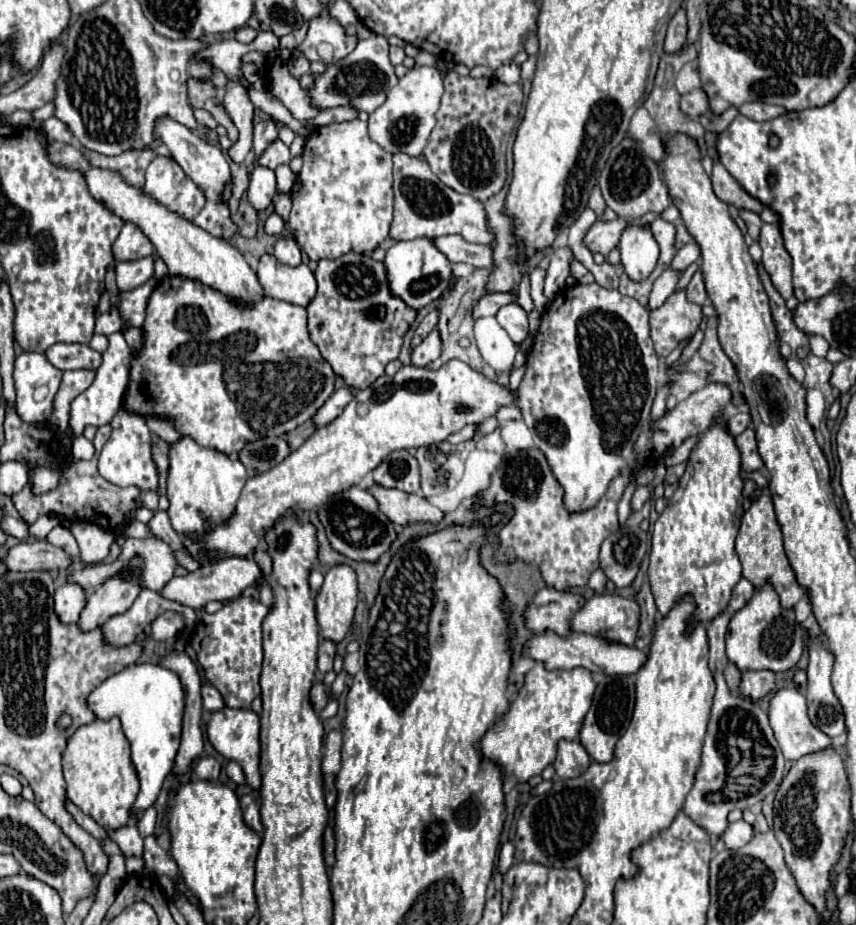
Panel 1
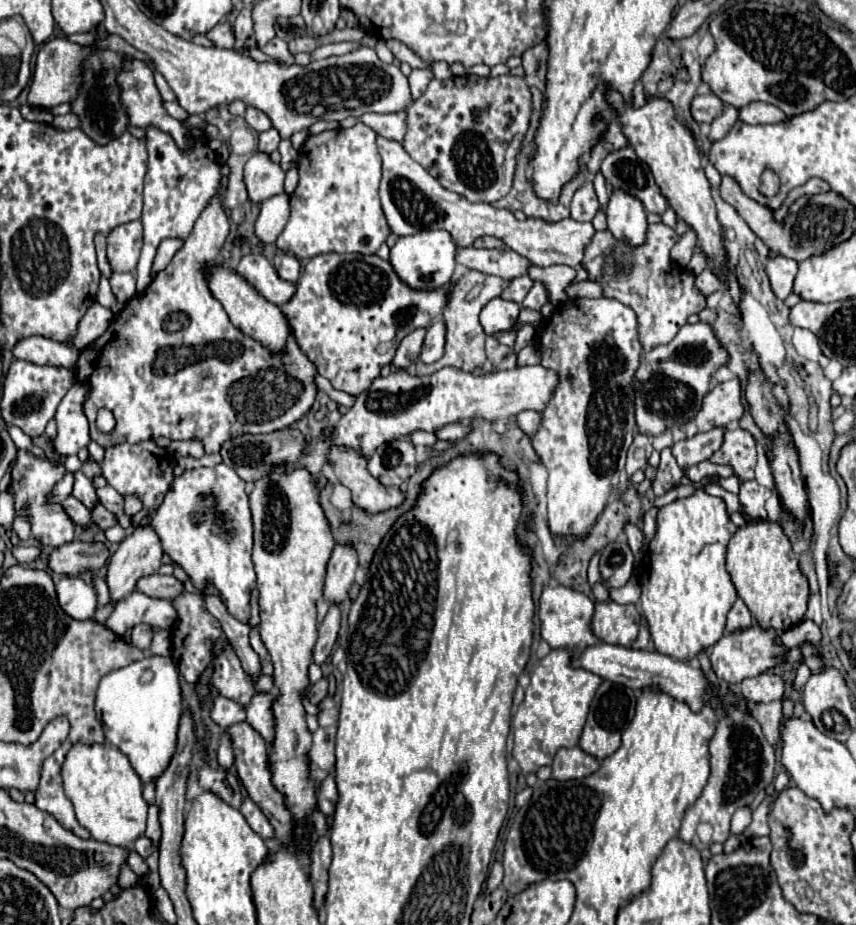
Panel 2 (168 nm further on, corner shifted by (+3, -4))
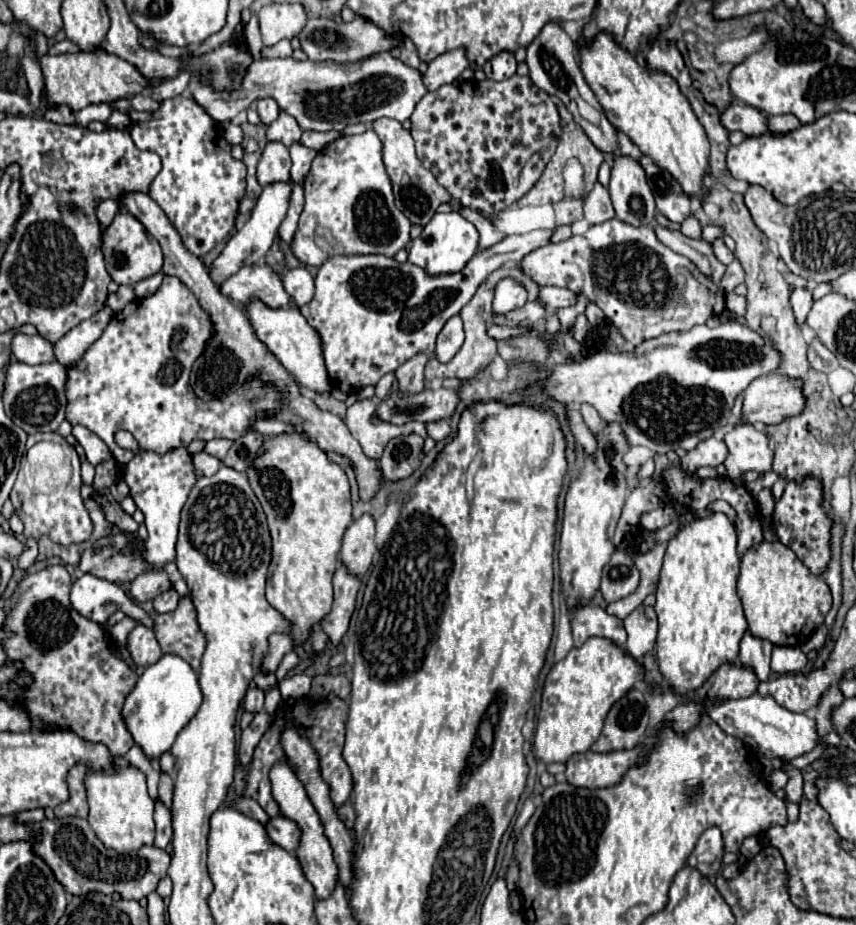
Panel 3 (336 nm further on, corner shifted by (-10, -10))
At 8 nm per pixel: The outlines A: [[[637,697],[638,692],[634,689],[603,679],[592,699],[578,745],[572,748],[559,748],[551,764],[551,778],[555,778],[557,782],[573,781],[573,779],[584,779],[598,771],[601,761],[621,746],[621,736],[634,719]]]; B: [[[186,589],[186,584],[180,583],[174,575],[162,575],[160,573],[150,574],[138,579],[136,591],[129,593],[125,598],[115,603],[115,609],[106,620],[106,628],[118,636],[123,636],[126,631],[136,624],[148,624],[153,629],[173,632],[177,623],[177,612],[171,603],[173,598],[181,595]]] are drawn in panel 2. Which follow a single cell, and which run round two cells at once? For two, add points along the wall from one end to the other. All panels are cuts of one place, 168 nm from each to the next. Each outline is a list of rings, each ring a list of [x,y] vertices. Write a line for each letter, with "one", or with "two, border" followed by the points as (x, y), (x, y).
A: two, border (577, 746), (589, 753), (600, 761)
B: two, border (136, 591), (139, 590), (145, 595), (161, 597), (170, 601)

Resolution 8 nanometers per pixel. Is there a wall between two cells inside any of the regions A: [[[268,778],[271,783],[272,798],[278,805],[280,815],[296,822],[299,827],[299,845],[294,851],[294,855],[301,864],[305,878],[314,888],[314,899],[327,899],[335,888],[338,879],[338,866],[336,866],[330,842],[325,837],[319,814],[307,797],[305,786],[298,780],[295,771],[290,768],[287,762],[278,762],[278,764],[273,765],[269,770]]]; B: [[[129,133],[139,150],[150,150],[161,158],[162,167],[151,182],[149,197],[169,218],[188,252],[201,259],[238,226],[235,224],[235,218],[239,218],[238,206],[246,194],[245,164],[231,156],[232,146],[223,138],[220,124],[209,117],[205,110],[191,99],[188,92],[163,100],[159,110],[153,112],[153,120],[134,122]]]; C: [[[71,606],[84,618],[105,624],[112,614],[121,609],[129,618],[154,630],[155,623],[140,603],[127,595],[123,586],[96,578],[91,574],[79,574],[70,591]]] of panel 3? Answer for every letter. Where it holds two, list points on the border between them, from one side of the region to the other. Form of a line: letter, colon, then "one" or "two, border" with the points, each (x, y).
A: one
B: one
C: one

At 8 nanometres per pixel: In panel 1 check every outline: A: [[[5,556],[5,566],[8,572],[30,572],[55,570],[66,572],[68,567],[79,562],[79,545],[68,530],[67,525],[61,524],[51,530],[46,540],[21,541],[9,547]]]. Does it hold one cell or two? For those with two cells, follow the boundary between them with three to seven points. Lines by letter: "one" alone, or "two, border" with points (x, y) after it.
A: two, border (45, 540), (60, 547), (76, 562)

